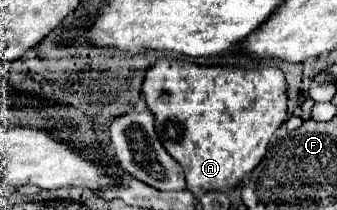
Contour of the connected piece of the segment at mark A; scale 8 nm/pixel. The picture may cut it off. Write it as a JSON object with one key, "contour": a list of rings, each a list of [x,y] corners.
{"contour":[[[164,57],[164,59],[158,59],[156,65],[146,71],[146,79],[144,79],[144,85],[142,85],[142,95],[144,95],[144,101],[146,101],[148,109],[154,115],[154,125],[156,125],[156,133],[158,133],[160,143],[172,155],[172,159],[176,159],[180,163],[180,167],[184,169],[186,183],[188,183],[188,189],[192,193],[198,193],[198,191],[224,191],[226,193],[226,191],[234,189],[244,179],[244,175],[248,175],[262,161],[274,131],[286,121],[286,115],[288,115],[286,113],[286,101],[288,101],[286,99],[286,81],[284,81],[284,73],[278,67],[262,67],[262,69],[200,67],[200,65],[194,65],[194,63],[186,63],[182,59],[166,59]]]}

